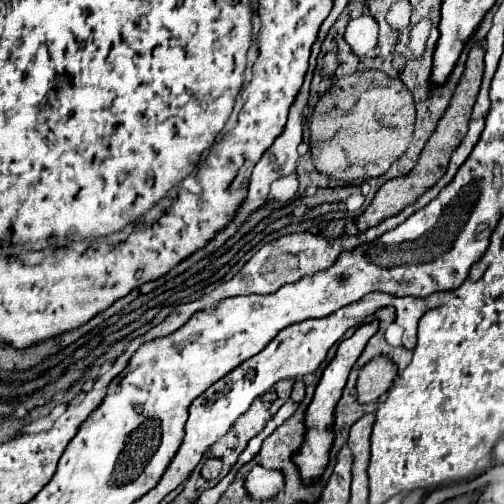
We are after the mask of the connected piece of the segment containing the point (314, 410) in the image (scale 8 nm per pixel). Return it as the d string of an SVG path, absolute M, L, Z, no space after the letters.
M374 319L372 323L366 323L362 325L360 329L356 329L356 333L350 337L350 339L344 339L340 345L338 345L338 351L336 351L336 357L330 361L330 365L324 369L322 373L322 379L316 387L316 393L314 393L314 399L312 403L308 405L306 409L306 433L304 433L304 445L300 445L300 453L296 453L296 457L292 457L292 461L296 461L296 467L300 469L300 477L304 477L304 485L312 485L314 481L318 481L328 465L328 457L330 457L330 449L332 449L332 443L334 443L334 437L332 437L332 421L334 421L334 407L336 403L340 401L342 397L342 389L346 385L346 379L350 375L350 369L354 367L356 359L360 357L360 353L364 351L366 343L370 341L370 337L378 331L378 321Z

